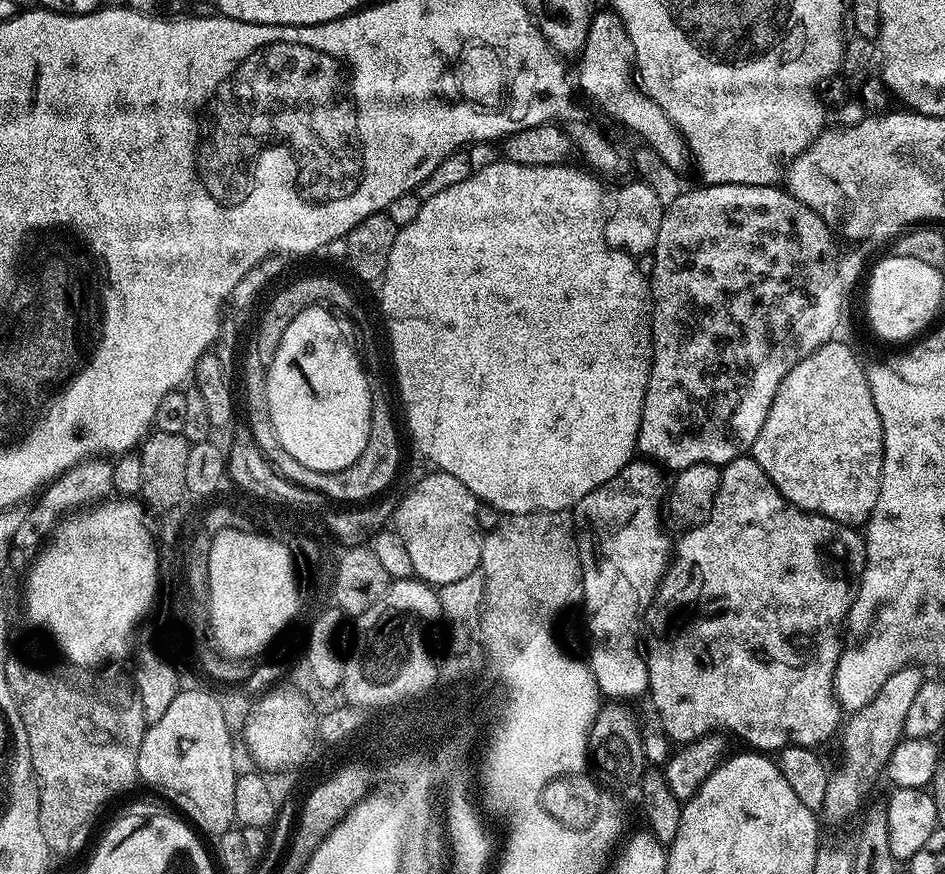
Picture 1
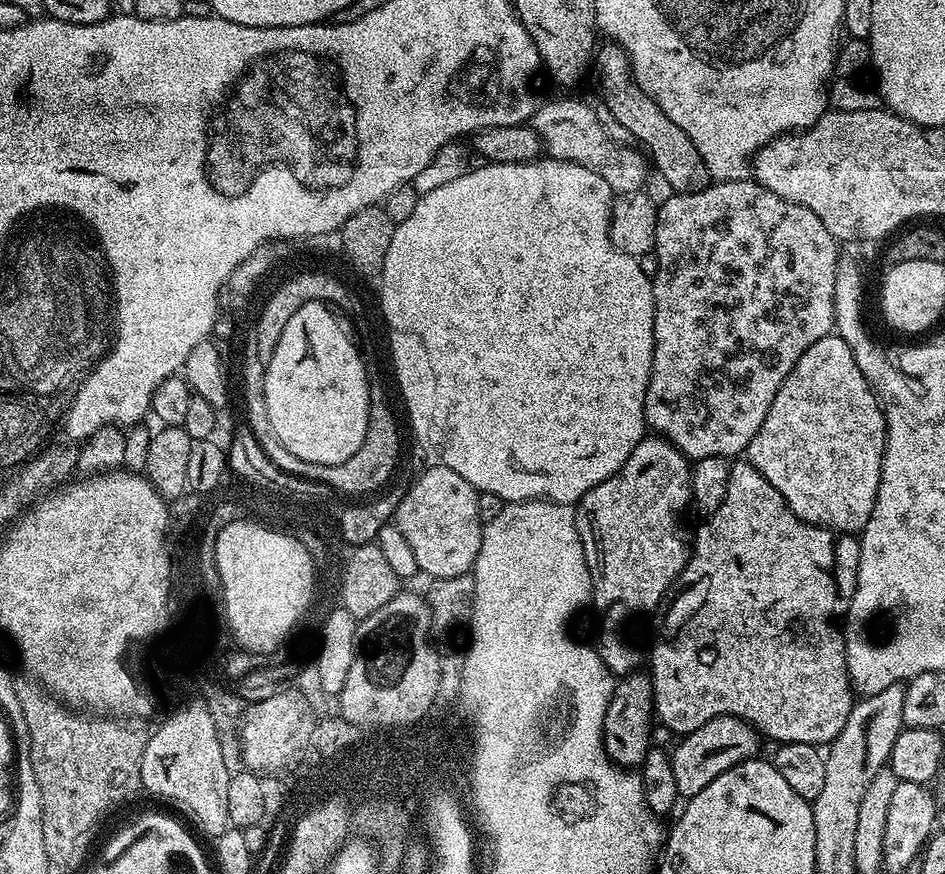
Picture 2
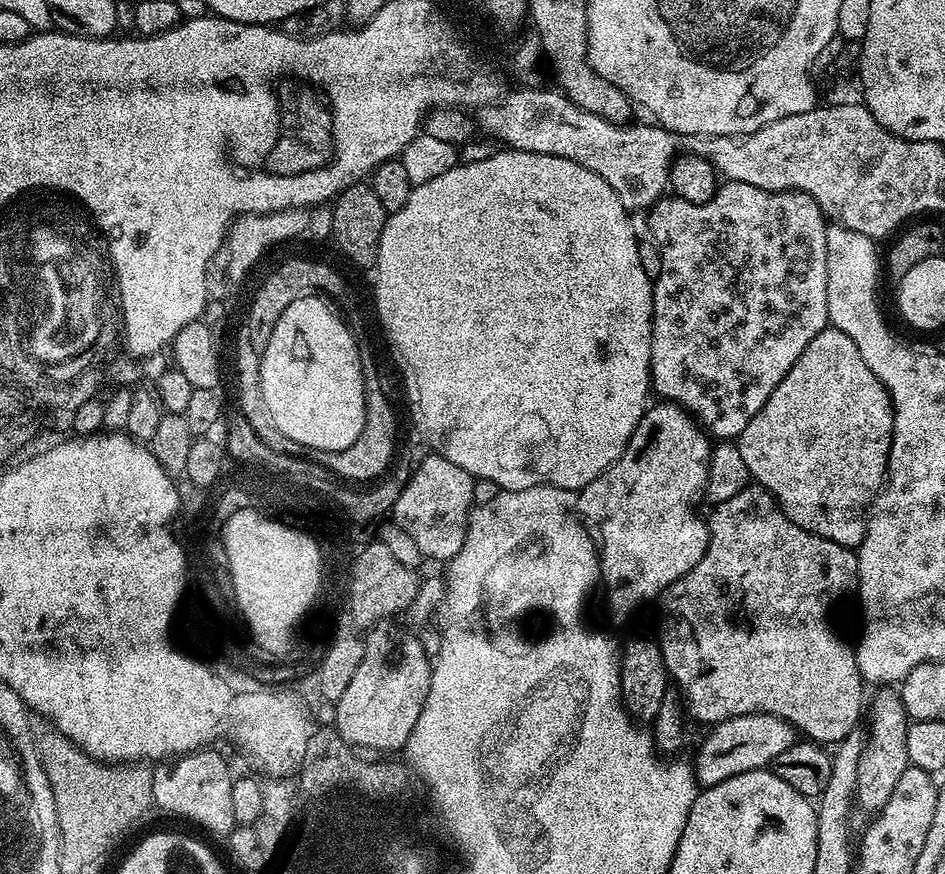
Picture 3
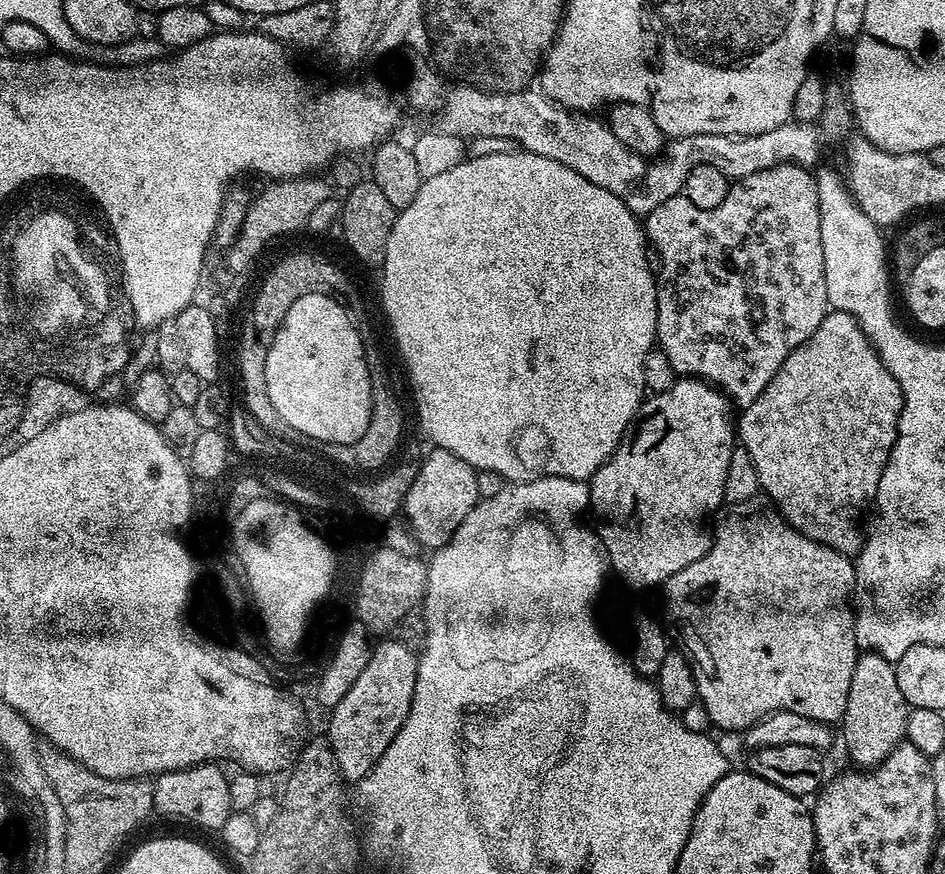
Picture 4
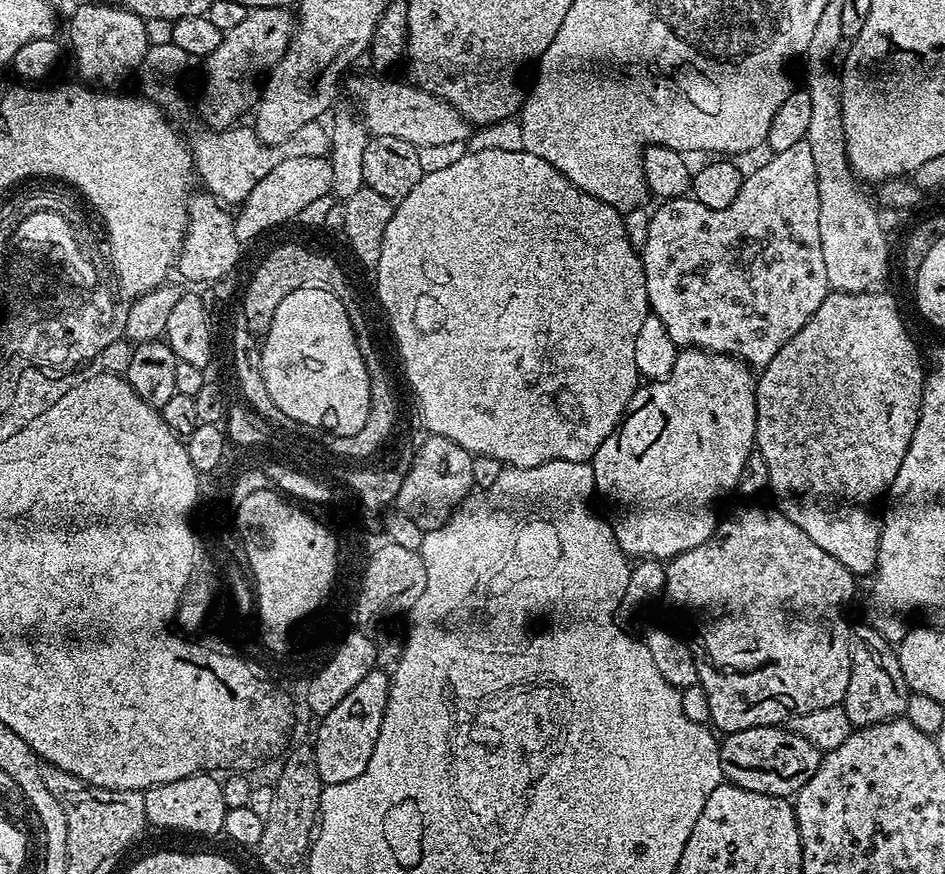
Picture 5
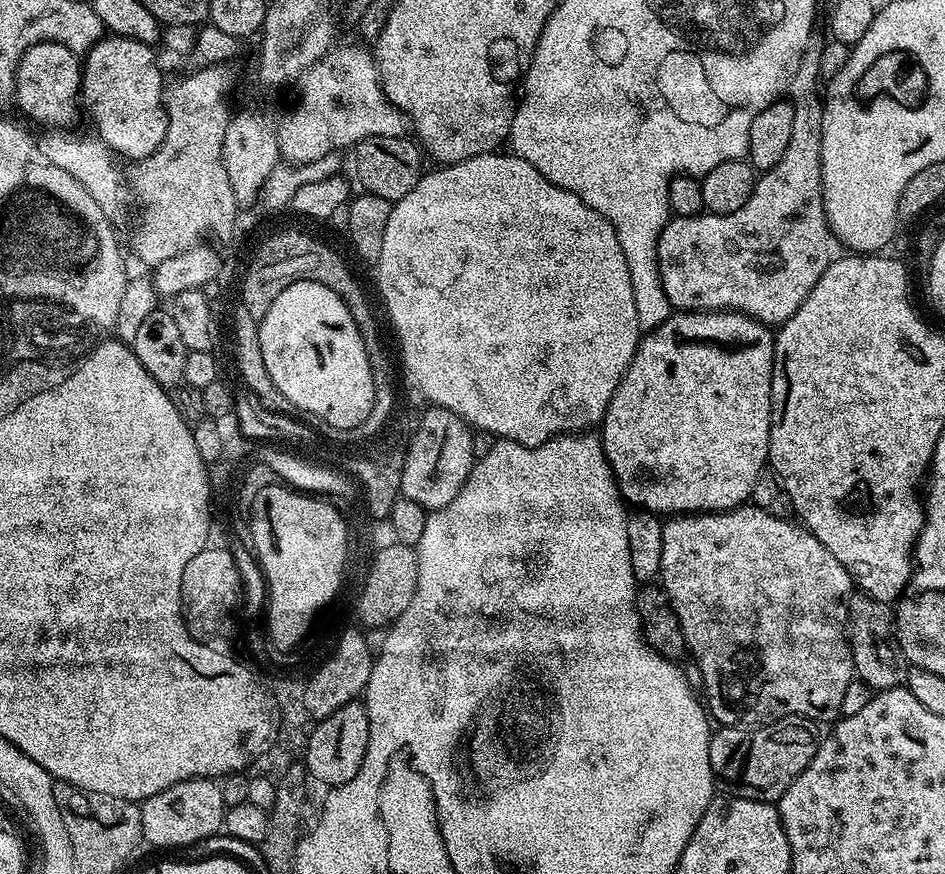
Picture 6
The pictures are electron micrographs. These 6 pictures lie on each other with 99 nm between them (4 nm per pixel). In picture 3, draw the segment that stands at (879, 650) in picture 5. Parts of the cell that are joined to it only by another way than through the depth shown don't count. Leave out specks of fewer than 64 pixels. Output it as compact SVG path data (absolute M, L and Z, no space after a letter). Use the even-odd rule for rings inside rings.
M880 686L871 693L870 703L866 708L866 739L864 749L858 758L858 782L856 783L855 803L867 814L878 814L893 793L898 778L902 776L908 763L906 734L910 718L900 701L900 693L895 687Z

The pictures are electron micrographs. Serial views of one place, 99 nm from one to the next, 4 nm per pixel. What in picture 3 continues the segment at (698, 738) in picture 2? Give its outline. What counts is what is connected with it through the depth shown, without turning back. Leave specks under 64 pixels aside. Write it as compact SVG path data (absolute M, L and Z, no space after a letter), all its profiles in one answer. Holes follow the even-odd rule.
M765 712L735 715L713 725L695 758L692 758L693 773L701 787L717 785L726 778L740 773L753 772L755 769L769 767L778 754L789 749L796 742L796 731L792 725L776 715Z

